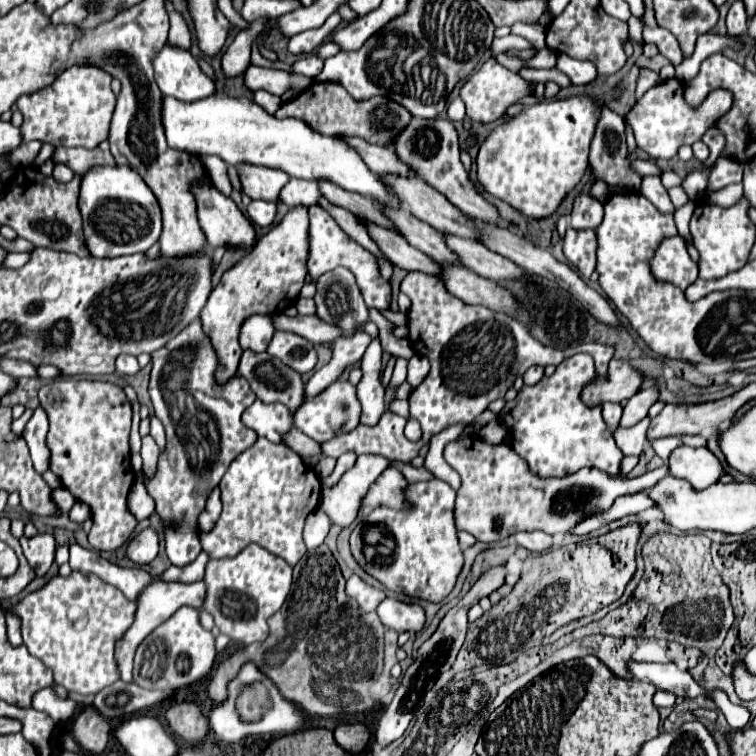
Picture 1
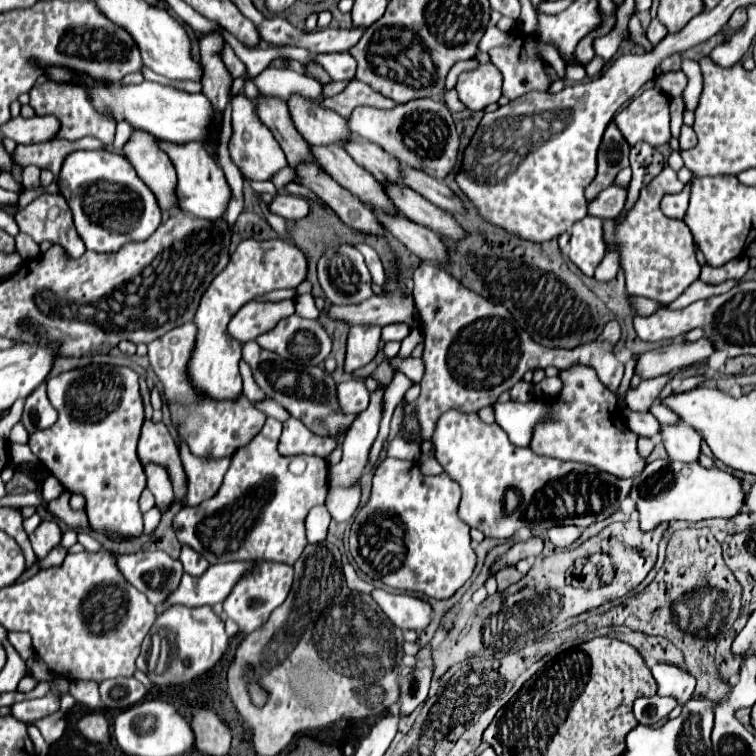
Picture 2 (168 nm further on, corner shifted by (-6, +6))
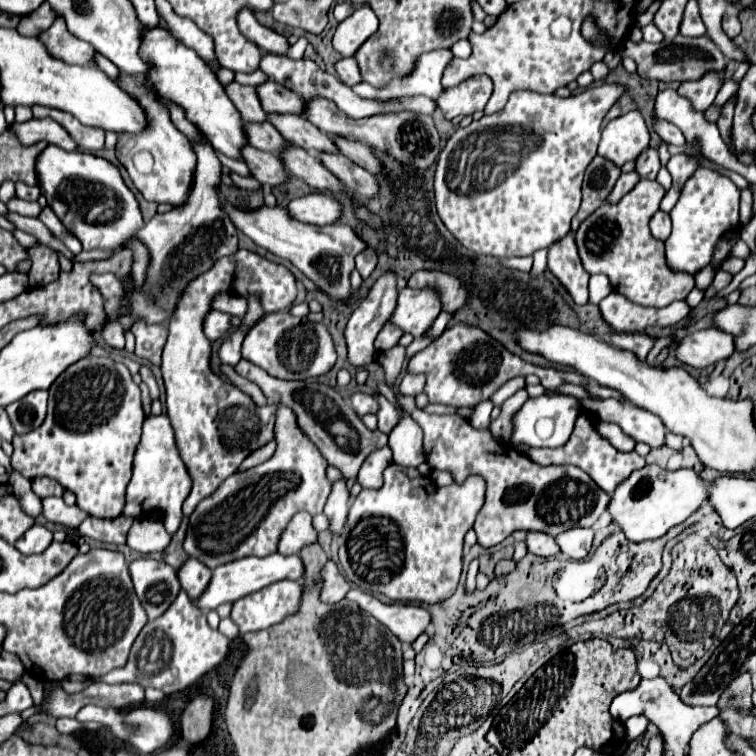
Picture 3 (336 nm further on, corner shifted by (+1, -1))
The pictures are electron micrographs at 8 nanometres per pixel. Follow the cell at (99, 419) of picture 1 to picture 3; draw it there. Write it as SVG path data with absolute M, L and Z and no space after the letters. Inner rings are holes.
M85 356L77 364L65 370L65 376L49 388L49 410L41 428L13 438L13 456L11 464L27 480L37 476L47 476L57 480L65 490L71 490L77 496L77 506L93 518L119 518L125 508L125 490L131 480L133 452L137 440L141 438L141 424L145 420L139 386L133 382L125 364L111 358Z

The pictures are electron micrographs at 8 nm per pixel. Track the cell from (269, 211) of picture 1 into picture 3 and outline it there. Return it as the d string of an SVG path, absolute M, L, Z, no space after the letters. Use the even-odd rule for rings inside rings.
M315 192L303 198L291 200L287 210L289 210L289 216L293 216L293 220L325 226L325 224L333 224L341 216L341 202L331 194Z

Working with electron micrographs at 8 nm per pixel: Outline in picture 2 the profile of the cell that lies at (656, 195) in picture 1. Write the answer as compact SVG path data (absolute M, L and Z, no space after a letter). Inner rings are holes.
M687 183L680 193L664 195L660 209L666 217L670 217L670 219L682 219L684 217L686 209L688 209L688 193L690 193L691 185L691 183Z

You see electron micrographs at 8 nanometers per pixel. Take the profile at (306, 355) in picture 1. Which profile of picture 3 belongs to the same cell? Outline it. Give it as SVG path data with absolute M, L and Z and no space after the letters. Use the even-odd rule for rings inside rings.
M289 312L265 314L245 336L241 354L245 360L261 366L265 372L285 380L305 380L321 376L335 364L335 346L323 324L309 322L307 318L295 318Z

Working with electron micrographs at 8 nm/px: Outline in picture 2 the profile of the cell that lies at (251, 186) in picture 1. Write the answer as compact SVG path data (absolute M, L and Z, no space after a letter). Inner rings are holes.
M242 93L230 95L230 105L232 105L232 137L228 141L230 157L240 167L240 171L246 179L268 181L278 169L288 167L284 151L280 149L272 131L266 125L262 125L262 121L256 117L254 105L248 97L244 97Z

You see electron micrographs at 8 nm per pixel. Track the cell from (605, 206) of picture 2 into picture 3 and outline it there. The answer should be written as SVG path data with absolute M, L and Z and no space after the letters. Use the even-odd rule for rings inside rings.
M629 172L629 174L621 174L621 178L617 180L617 184L615 184L615 188L611 190L611 194L607 196L607 200L605 200L605 204L617 204L635 184L639 182L639 176L635 174L635 172Z

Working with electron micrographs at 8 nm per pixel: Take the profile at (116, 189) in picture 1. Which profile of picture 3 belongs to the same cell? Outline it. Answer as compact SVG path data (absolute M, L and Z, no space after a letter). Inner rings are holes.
M47 146L47 150L37 158L37 176L49 208L81 242L83 250L115 252L145 224L139 202L125 186L119 168L101 156Z

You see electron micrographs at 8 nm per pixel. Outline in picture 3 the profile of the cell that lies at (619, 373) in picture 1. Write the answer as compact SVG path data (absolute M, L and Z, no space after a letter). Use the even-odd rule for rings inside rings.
M705 328L699 332L691 332L685 338L681 338L673 350L673 356L677 362L693 368L707 368L713 366L717 360L727 360L733 354L733 338L729 334L717 330L717 328Z

